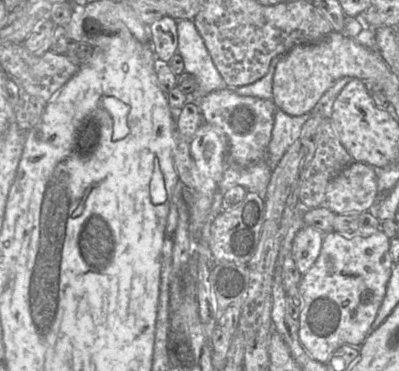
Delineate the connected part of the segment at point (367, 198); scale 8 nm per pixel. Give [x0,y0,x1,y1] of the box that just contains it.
[325,162,379,214]

